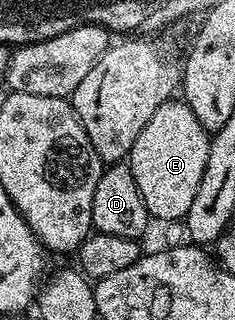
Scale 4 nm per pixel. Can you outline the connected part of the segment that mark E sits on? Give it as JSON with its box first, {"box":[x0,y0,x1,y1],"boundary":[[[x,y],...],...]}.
{"box":[129,99,211,221],"boundary":[[[182,99],[166,100],[157,114],[145,122],[145,130],[141,130],[137,142],[133,142],[129,163],[148,217],[179,221],[186,217],[189,206],[193,206],[197,186],[201,186],[201,174],[205,174],[205,162],[209,162],[210,145],[211,136]]]}

